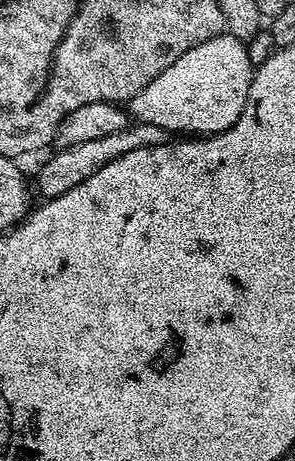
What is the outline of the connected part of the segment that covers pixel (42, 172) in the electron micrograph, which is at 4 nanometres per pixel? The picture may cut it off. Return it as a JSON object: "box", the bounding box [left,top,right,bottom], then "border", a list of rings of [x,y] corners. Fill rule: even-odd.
{"box":[39,122,169,198],"border":[[[135,122],[125,130],[119,130],[117,134],[108,134],[106,138],[97,138],[94,142],[81,142],[81,146],[59,148],[56,156],[49,157],[39,168],[39,192],[43,198],[65,194],[73,190],[73,186],[81,186],[85,178],[93,178],[93,174],[97,174],[101,166],[109,166],[109,162],[121,158],[121,154],[129,154],[129,150],[166,144],[168,140],[169,134],[164,128]]]}

